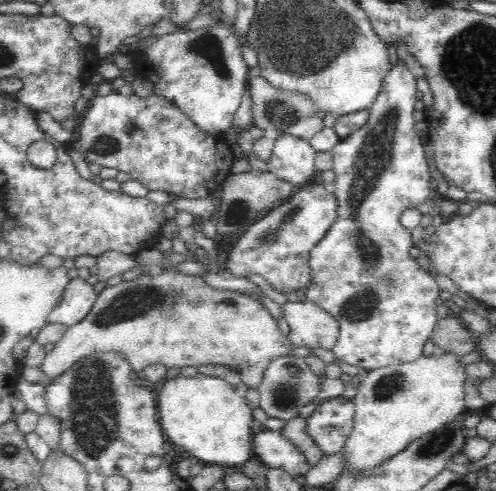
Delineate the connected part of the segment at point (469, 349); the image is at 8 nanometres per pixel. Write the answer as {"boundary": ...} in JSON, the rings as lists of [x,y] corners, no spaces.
{"boundary":[[[451,315],[437,322],[431,340],[436,345],[437,352],[452,354],[458,358],[475,352],[478,345],[459,318]]]}

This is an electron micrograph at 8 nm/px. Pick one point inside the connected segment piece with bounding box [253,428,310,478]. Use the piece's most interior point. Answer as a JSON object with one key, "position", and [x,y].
{"position":[276,452]}

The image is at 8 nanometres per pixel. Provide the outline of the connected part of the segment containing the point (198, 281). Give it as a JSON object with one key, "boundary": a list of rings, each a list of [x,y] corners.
{"boundary":[[[157,271],[152,276],[142,275],[132,282],[105,287],[97,295],[88,317],[68,329],[62,340],[45,356],[41,370],[46,376],[56,379],[92,353],[120,353],[130,362],[134,373],[142,372],[152,364],[160,364],[167,370],[226,366],[238,372],[242,383],[248,388],[257,389],[270,362],[291,355],[293,349],[289,338],[282,334],[277,320],[258,298],[236,291],[212,289],[199,276]]]}

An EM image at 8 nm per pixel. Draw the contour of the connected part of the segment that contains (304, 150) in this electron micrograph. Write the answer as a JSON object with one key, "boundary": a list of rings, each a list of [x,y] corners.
{"boundary":[[[280,132],[272,144],[272,154],[282,166],[280,171],[275,171],[275,175],[279,179],[289,180],[297,188],[304,186],[305,182],[308,184],[315,171],[316,153],[309,140]]]}

